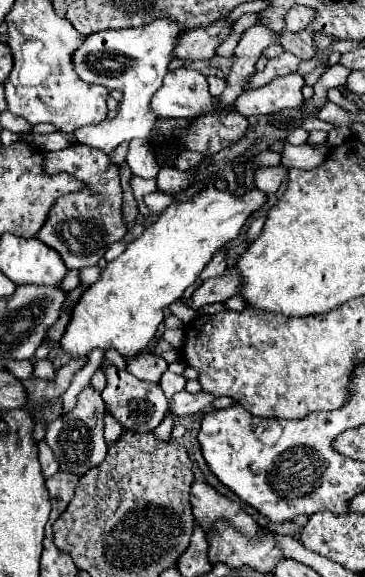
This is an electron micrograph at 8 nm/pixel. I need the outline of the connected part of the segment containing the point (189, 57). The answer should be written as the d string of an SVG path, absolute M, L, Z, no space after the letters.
M225 19L215 21L215 25L209 25L207 29L193 29L183 31L179 35L179 41L173 49L175 57L185 61L199 61L199 59L211 59L215 55L215 49L221 41L225 41L231 33L231 27L225 23Z

